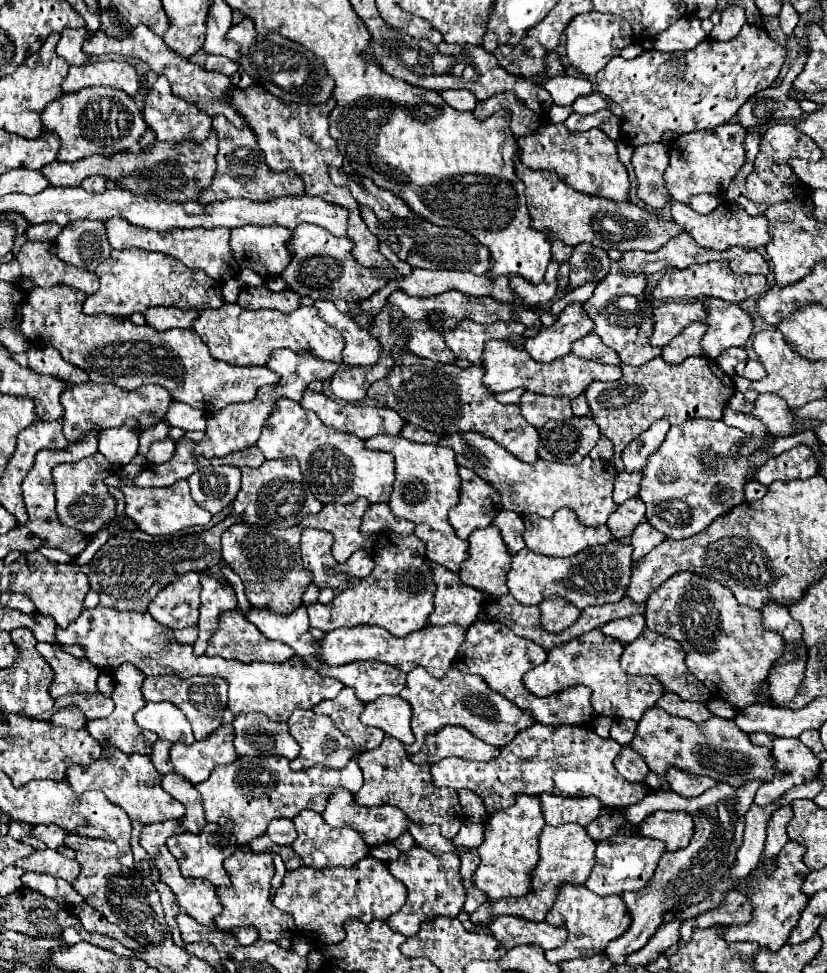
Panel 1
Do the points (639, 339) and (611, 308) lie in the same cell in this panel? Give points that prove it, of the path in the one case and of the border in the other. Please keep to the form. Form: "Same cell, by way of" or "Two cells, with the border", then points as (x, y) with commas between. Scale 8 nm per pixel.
Same cell, by way of (645, 323)

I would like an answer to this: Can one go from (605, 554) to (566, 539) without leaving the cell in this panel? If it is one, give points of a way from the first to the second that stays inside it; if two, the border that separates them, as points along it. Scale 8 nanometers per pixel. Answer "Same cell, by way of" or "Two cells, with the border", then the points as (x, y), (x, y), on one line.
Two cells, with the border (526, 548), (539, 553), (539, 555), (570, 557), (579, 553), (579, 551), (584, 551), (586, 548), (591, 548), (595, 545), (608, 545), (615, 539)

